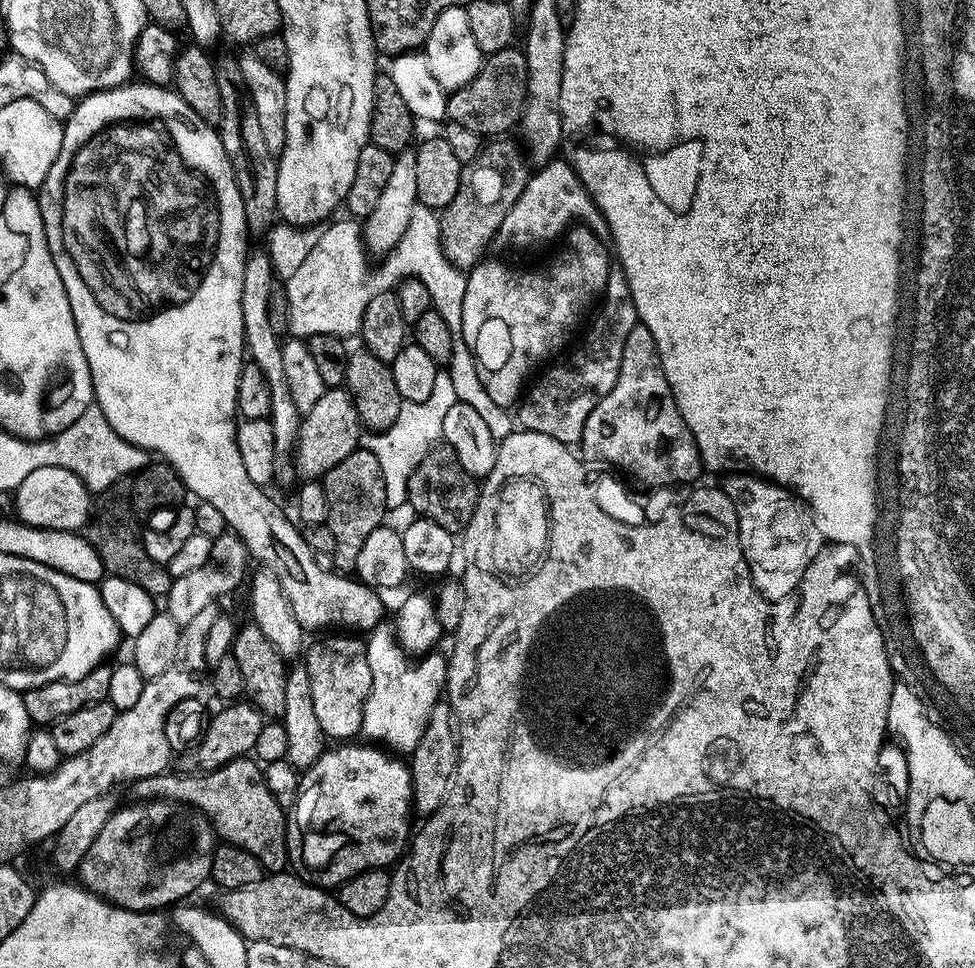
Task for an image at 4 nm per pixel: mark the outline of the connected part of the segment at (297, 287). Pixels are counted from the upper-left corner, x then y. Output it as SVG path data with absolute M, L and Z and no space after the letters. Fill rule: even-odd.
M424 207L424 224L408 224L405 230L408 240L399 240L398 250L391 250L379 261L377 268L368 265L369 253L365 248L358 248L358 242L328 242L317 235L313 248L302 261L292 277L284 284L284 293L288 299L287 331L293 337L307 338L318 334L339 336L341 338L355 337L362 326L362 314L366 312L366 302L383 292L391 292L408 277L418 279L426 286L431 296L431 307L445 319L450 334L456 338L462 330L462 298L466 298L467 275L461 269L455 268L446 258L440 245L440 218L437 215L430 218Z

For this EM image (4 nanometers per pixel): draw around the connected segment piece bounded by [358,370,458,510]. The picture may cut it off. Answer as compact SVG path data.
M446 370L437 371L433 389L423 403L403 403L394 424L381 432L361 433L359 447L374 454L382 471L386 489L384 505L387 509L398 508L407 503L407 484L413 470L426 453L442 438L442 422L452 404L458 401L454 382Z

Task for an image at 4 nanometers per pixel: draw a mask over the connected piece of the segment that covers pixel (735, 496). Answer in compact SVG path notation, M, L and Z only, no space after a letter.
M728 474L723 477L722 491L730 498L736 511L740 544L744 548L744 557L752 575L752 585L760 591L765 600L778 601L789 599L798 588L798 581L814 562L822 547L822 529L812 514L812 509L805 504L795 491L783 488L779 483L765 480L755 474Z

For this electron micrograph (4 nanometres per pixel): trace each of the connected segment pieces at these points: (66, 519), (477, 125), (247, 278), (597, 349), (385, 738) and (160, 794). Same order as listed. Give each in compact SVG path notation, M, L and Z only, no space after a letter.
M42 466L26 474L14 493L14 512L24 524L62 532L75 532L88 523L93 497L86 485L70 470L58 466Z
M507 46L489 55L480 65L480 72L466 86L462 86L457 92L451 93L447 97L447 119L460 126L464 126L467 131L474 131L480 138L496 138L507 128L517 127L520 110L524 107L524 81L527 79L525 70L524 53L519 47Z
M260 248L245 257L242 274L242 326L244 327L244 347L251 363L264 375L270 396L269 417L273 428L275 447L289 449L296 443L297 431L302 414L295 408L283 378L282 340L270 326L268 303L270 302L270 286L274 282L271 260L265 249Z
M623 274L609 275L602 304L603 300L604 309L593 322L588 340L582 341L561 364L554 365L533 388L531 385L519 401L514 416L521 429L550 434L550 438L558 438L558 442L569 446L579 445L586 418L590 418L594 406L598 406L598 402L610 394L614 382L618 382L626 334L630 334L638 322L632 291Z
M386 626L376 627L367 633L366 651L370 679L368 697L362 705L359 731L363 734L365 732L369 741L379 742L393 753L411 754L422 738L422 730L426 730L426 722L433 706L445 691L448 678L447 659L443 655L439 656L439 651L436 650L419 658L409 656L401 650L395 631Z
M252 758L232 760L213 772L179 774L180 776L142 777L131 785L137 801L170 800L196 809L212 826L212 831L223 843L233 844L248 851L261 867L275 874L285 867L285 809L274 802L264 785L264 775Z

